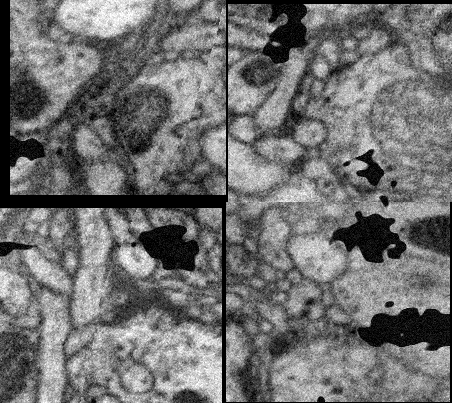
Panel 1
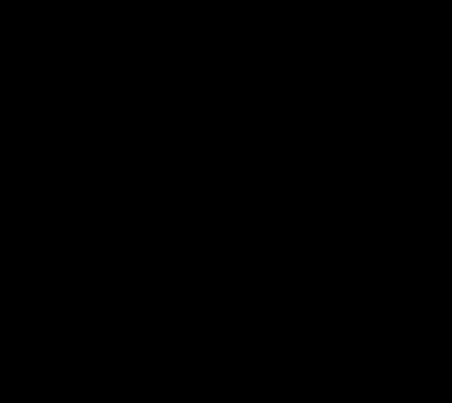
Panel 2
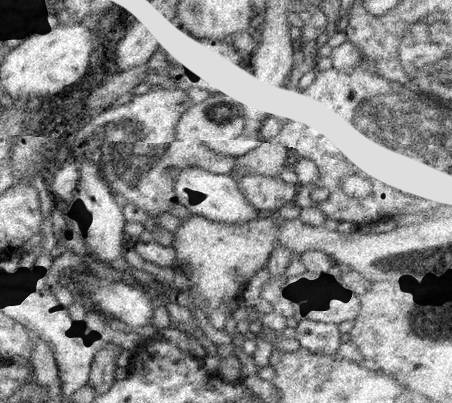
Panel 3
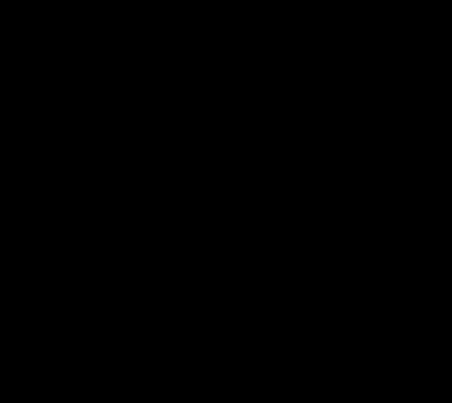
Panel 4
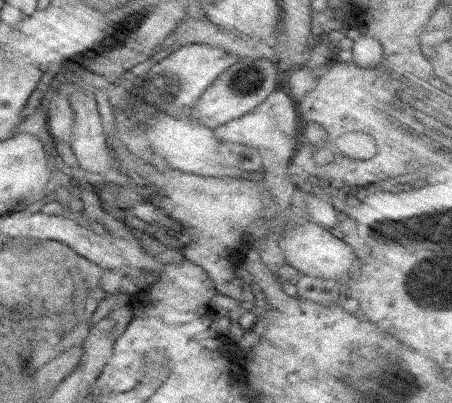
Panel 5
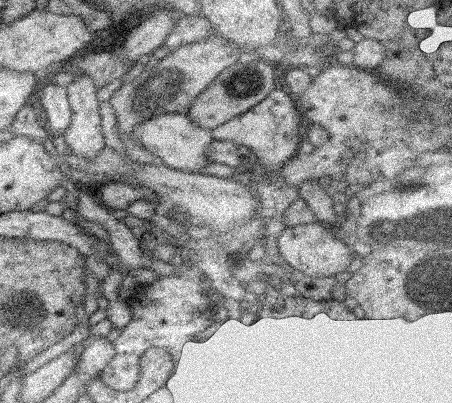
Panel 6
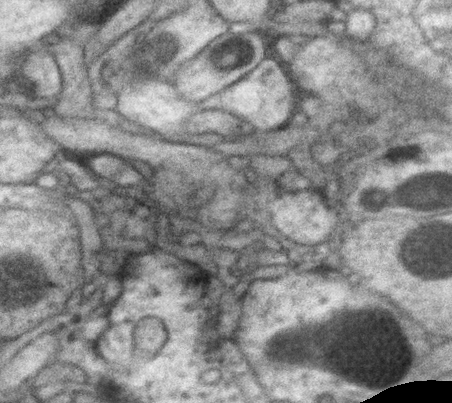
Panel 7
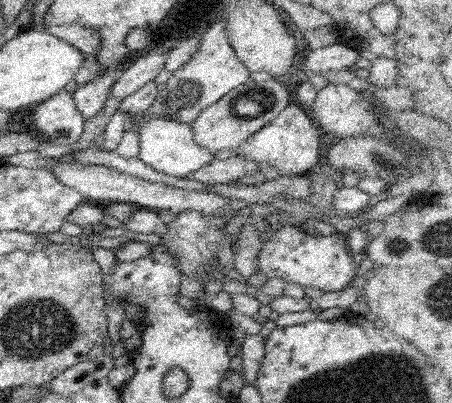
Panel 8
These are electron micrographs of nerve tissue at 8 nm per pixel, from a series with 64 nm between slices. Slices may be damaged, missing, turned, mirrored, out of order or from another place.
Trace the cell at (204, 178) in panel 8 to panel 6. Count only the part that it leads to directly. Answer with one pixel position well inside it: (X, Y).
(228, 153)

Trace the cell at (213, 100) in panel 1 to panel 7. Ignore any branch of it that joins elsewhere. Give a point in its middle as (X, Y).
(185, 35)

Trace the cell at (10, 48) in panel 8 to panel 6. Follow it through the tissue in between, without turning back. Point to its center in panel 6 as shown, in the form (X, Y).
(42, 38)

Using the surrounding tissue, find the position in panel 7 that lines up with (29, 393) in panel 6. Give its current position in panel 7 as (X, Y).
(23, 365)

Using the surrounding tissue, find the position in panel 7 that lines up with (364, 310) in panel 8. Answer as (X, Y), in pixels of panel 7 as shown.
(340, 263)

